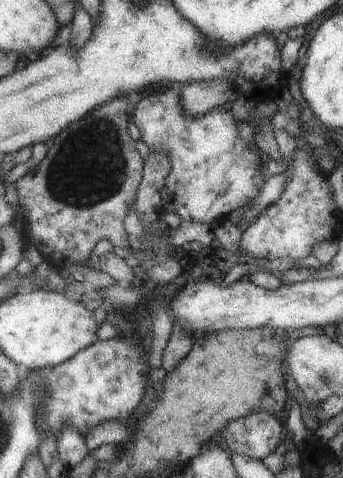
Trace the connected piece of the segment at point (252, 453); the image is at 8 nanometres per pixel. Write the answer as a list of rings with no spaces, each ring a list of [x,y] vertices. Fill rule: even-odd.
[[[258,411],[230,421],[222,432],[233,453],[261,461],[282,442],[282,424],[272,413]]]

